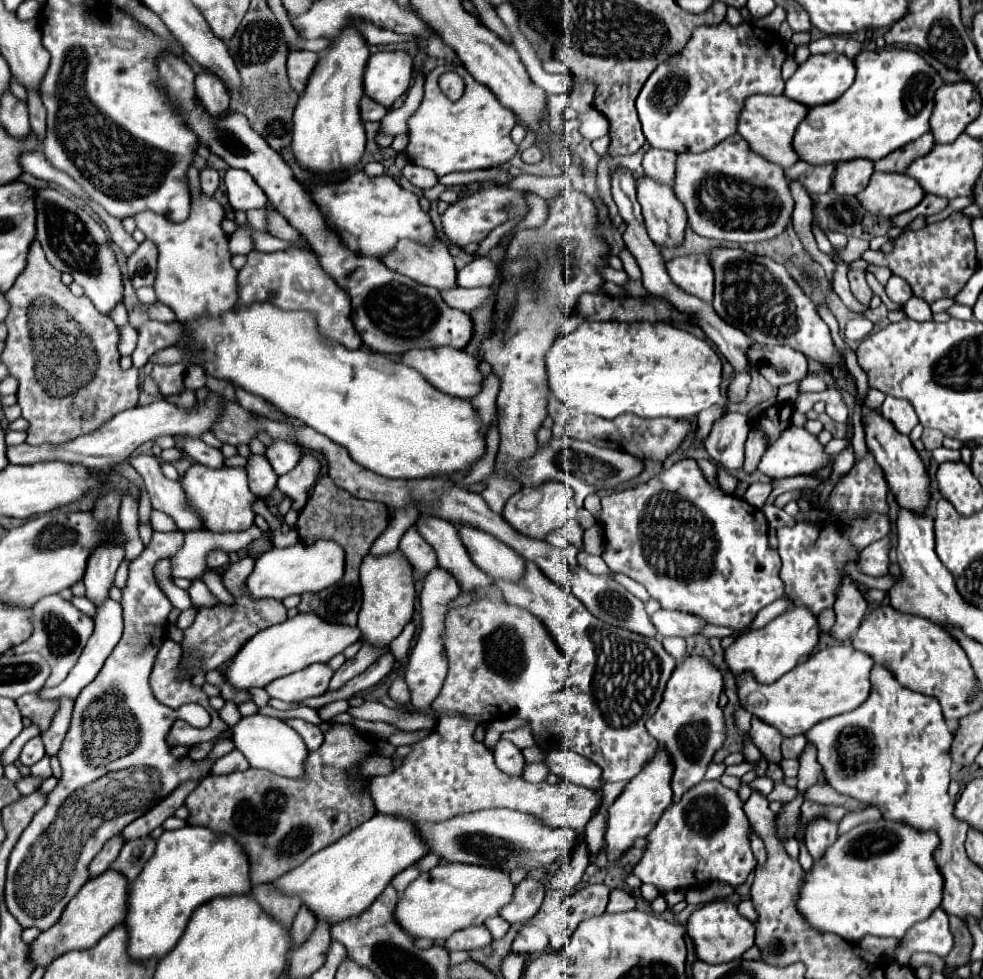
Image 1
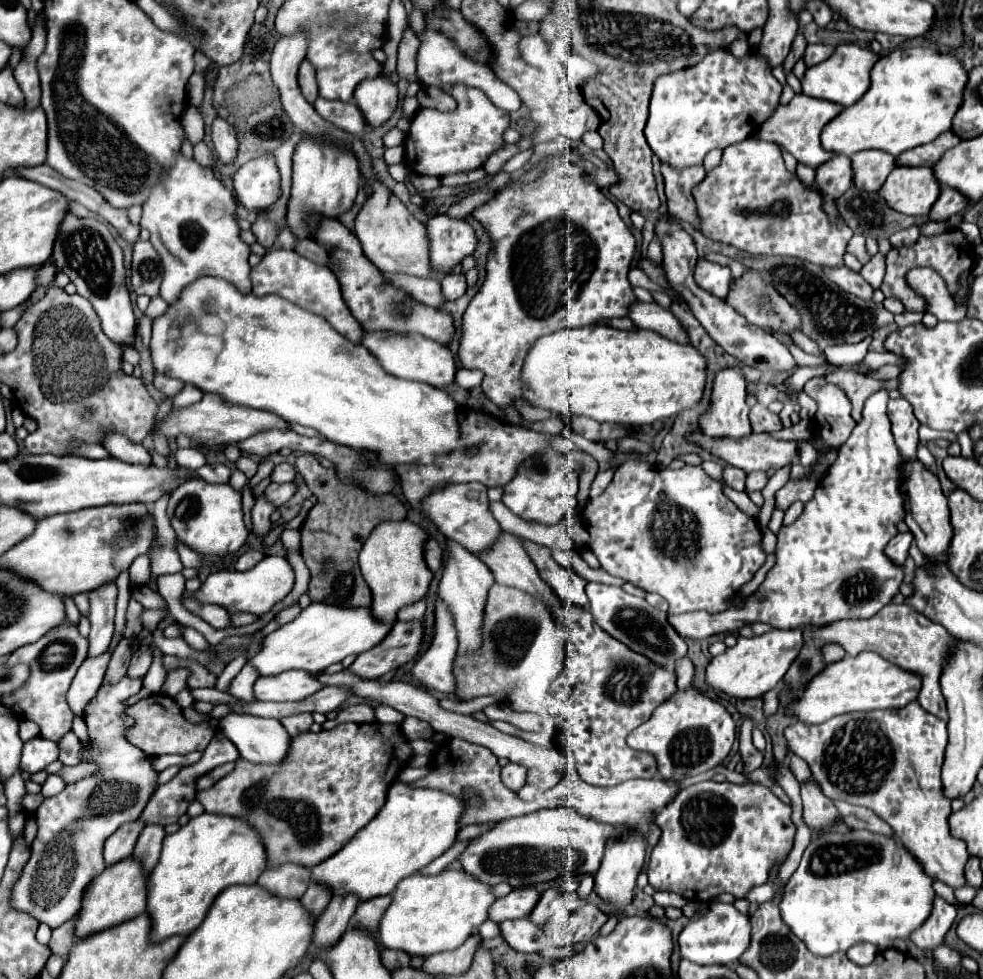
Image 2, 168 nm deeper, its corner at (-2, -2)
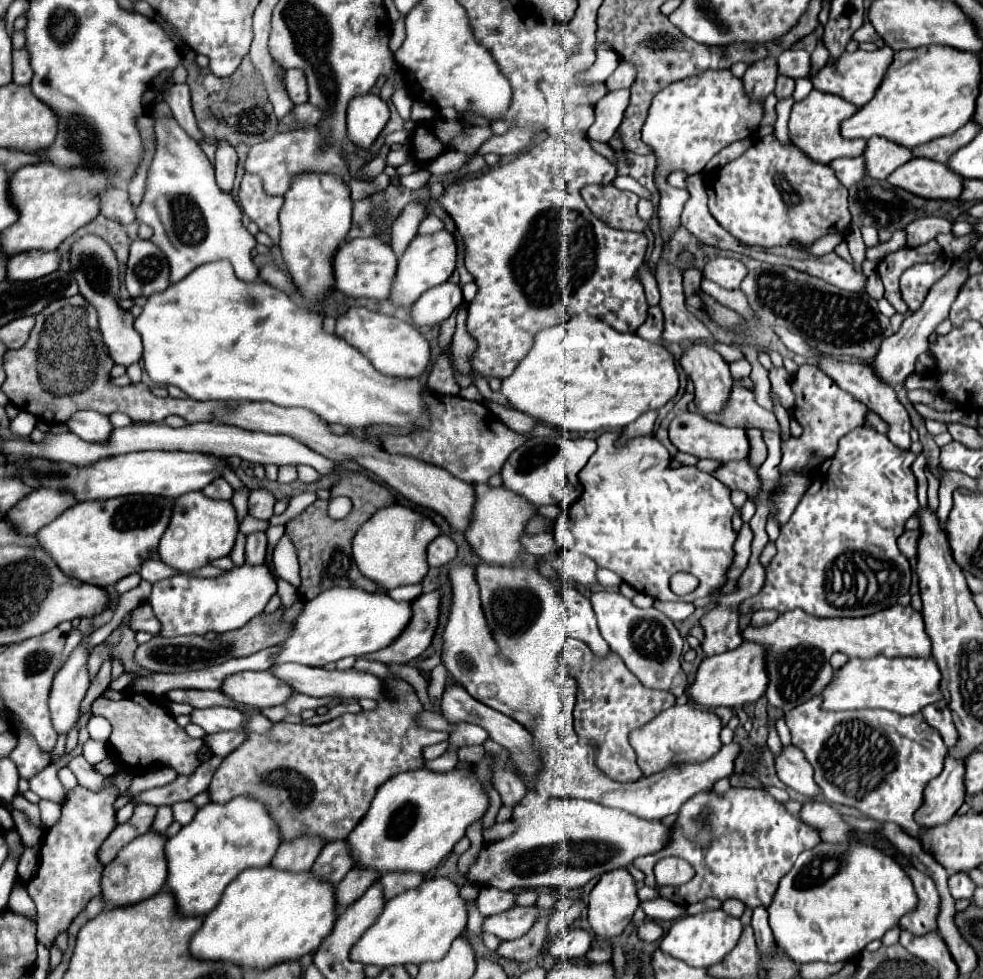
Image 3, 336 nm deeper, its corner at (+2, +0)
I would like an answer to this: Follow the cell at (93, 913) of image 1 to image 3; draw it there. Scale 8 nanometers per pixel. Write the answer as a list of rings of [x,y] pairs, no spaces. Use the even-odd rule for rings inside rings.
[[[148,831],[142,837],[136,837],[130,845],[126,845],[118,857],[104,867],[104,877],[102,877],[102,895],[106,903],[114,907],[122,907],[128,903],[138,903],[144,901],[156,893],[162,891],[166,883],[166,855],[164,855],[164,845],[166,845],[166,835]]]

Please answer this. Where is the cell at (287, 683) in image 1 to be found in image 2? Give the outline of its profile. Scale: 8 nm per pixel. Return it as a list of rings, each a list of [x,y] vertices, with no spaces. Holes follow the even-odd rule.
[[[284,671],[274,677],[258,677],[254,695],[258,701],[302,701],[322,687],[314,673]]]

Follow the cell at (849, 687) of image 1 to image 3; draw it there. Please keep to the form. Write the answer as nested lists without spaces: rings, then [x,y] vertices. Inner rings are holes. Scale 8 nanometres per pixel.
[[[874,657],[874,659],[850,659],[840,671],[834,673],[834,681],[824,689],[826,709],[888,709],[900,715],[916,715],[926,705],[942,701],[940,669],[936,661],[912,659],[912,657]]]

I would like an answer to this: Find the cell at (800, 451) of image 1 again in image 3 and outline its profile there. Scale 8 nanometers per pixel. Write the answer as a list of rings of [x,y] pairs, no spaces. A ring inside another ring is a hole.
[[[682,413],[676,415],[670,423],[670,441],[674,443],[674,447],[678,451],[690,453],[698,459],[714,459],[720,463],[726,461],[734,461],[734,459],[744,459],[750,453],[750,445],[748,445],[748,437],[744,429],[730,429],[718,423],[712,423],[700,415],[692,415],[692,413]]]

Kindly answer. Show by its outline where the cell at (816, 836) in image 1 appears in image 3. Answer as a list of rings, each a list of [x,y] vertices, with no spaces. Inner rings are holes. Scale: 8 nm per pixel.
[[[784,745],[780,755],[774,757],[774,767],[776,767],[778,779],[786,787],[796,789],[800,795],[814,799],[820,793],[820,787],[814,783],[814,777],[812,777],[814,771],[806,761],[806,757],[802,755],[802,751],[798,751],[798,747]]]

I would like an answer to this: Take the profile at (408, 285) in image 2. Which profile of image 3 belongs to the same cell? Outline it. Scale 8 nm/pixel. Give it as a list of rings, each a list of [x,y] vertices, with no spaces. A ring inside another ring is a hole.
[[[380,237],[354,239],[350,243],[340,245],[340,249],[334,255],[336,289],[342,291],[346,297],[382,301],[390,297],[390,285],[392,285],[394,273],[396,273],[396,255],[392,247],[384,243]]]

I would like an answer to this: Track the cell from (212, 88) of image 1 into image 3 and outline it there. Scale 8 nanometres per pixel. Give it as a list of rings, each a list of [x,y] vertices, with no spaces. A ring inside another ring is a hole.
[[[220,141],[218,151],[216,151],[214,169],[216,169],[216,183],[224,193],[232,191],[234,175],[236,175],[236,161],[238,161],[238,157],[236,157],[236,151],[232,149],[232,145],[226,141]]]

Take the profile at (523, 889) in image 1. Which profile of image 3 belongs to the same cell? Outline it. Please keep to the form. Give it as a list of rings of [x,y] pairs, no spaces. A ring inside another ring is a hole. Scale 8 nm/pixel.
[[[482,887],[478,895],[478,909],[484,917],[496,915],[500,911],[506,911],[514,905],[514,893],[512,891],[498,891],[494,887]]]

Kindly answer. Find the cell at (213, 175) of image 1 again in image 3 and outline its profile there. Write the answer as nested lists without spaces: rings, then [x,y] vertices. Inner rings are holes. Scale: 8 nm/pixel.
[[[178,83],[178,85],[172,85],[168,91],[166,91],[166,103],[170,105],[172,109],[172,115],[174,119],[178,121],[178,125],[190,135],[194,137],[198,143],[202,143],[202,133],[196,125],[196,119],[194,119],[194,113],[192,113],[192,105],[190,105],[190,89],[186,83]]]

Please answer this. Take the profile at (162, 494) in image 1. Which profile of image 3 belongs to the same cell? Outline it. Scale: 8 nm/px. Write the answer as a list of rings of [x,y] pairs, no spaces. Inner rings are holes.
[[[78,411],[70,419],[66,419],[66,427],[78,435],[80,439],[92,441],[92,443],[102,443],[110,437],[112,433],[112,423],[108,421],[106,415],[100,415],[96,411]]]

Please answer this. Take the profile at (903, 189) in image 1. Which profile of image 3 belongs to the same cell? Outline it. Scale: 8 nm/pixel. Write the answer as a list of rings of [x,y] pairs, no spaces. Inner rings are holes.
[[[914,157],[904,167],[898,167],[898,171],[894,171],[888,181],[918,197],[958,199],[962,193],[964,177],[954,173],[946,163]]]

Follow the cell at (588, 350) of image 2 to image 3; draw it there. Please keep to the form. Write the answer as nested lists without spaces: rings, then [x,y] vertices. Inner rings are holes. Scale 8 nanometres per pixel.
[[[576,315],[574,319],[570,319],[568,323],[564,325],[556,325],[556,327],[550,327],[550,329],[542,329],[538,335],[536,335],[536,341],[532,345],[532,349],[528,351],[528,355],[520,361],[520,365],[514,369],[514,373],[510,377],[506,377],[502,381],[502,387],[500,387],[500,393],[508,399],[508,403],[530,415],[532,419],[548,423],[562,431],[578,431],[578,433],[586,433],[586,431],[596,431],[596,429],[622,429],[626,427],[628,423],[636,421],[644,411],[648,409],[660,409],[662,405],[666,405],[678,391],[678,371],[676,371],[676,359],[666,351],[666,347],[662,343],[650,343],[650,341],[644,341],[640,339],[638,335],[634,333],[620,333],[620,331],[614,331],[608,323],[602,323],[602,319],[594,319],[592,315]]]

